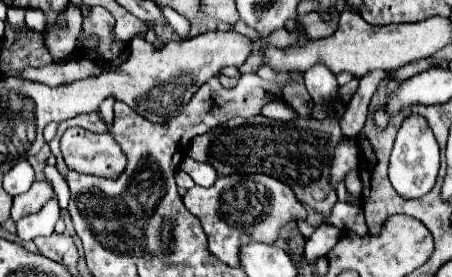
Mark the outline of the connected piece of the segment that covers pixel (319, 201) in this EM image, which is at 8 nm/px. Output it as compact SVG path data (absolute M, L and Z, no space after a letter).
M262 115L254 117L236 117L230 119L216 129L198 135L192 139L188 147L188 155L194 161L202 161L212 165L218 175L230 175L230 173L264 173L272 175L296 193L298 201L304 205L310 205L316 213L320 213L324 219L330 217L332 207L338 203L336 189L330 183L330 169L334 161L336 147L346 139L342 133L342 127L336 119L302 119L296 117L292 121L274 121L266 119Z

